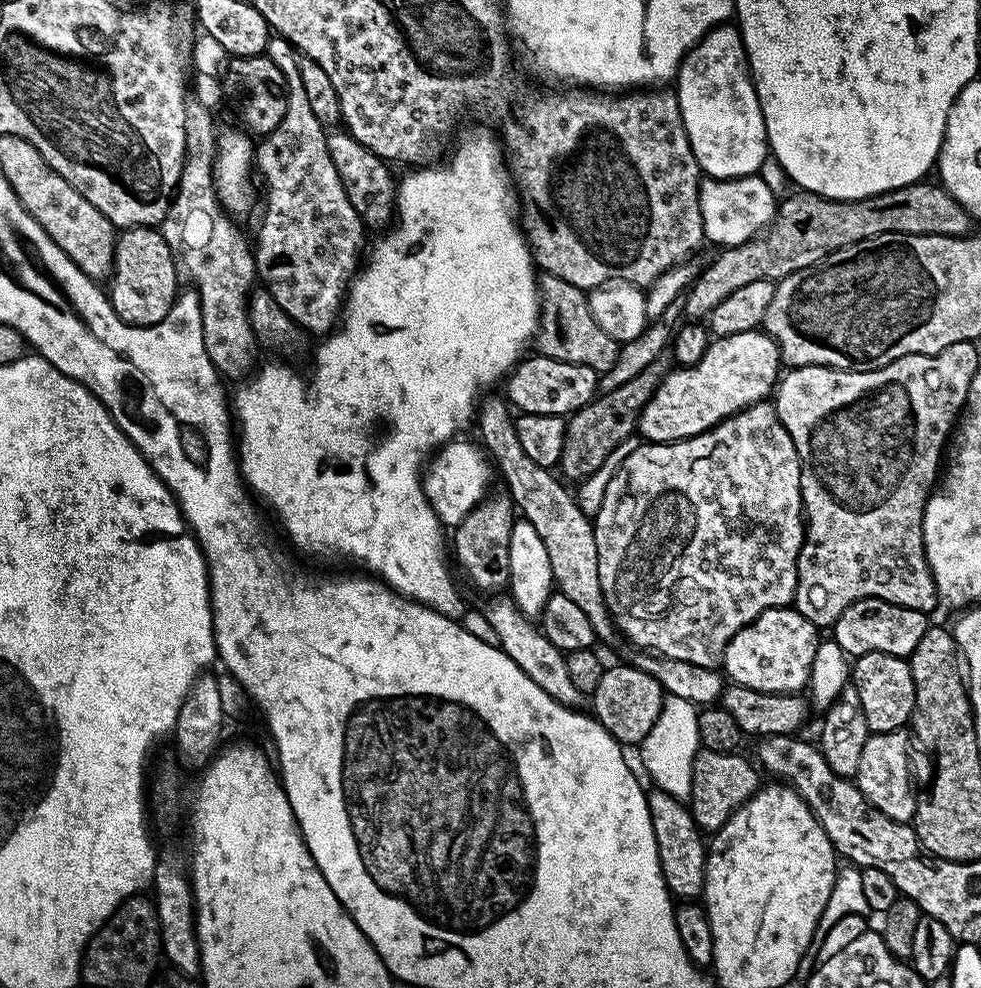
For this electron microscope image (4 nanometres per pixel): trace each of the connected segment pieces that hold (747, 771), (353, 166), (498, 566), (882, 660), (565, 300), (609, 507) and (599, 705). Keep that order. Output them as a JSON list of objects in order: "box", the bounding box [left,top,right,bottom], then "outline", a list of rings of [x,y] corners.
[{"box":[690,750,761,834],"outline":[[[701,750],[696,753],[692,767],[690,807],[694,822],[701,833],[715,834],[761,787],[761,773],[754,767],[753,761],[749,760],[743,760],[736,752]]]},{"box":[327,130,398,229],"outline":[[[347,130],[329,131],[327,138],[330,162],[334,162],[334,170],[338,170],[338,178],[342,182],[342,190],[346,190],[346,198],[350,198],[350,206],[358,210],[360,219],[369,229],[387,229],[394,220],[398,187],[397,181],[392,181],[392,172],[388,169],[391,167],[378,154],[362,146],[362,142],[358,142]]]},{"box":[450,494,514,594],"outline":[[[489,494],[476,505],[460,524],[455,525],[450,536],[450,544],[454,549],[454,560],[460,563],[460,568],[472,579],[476,588],[481,588],[488,594],[500,594],[510,584],[510,530],[514,523],[514,505],[511,496]]]},{"box":[850,652,916,733],"outline":[[[881,652],[857,656],[850,668],[850,684],[858,690],[869,733],[899,732],[911,721],[916,691],[912,666],[905,657]]]},{"box":[534,275,620,374],"outline":[[[541,275],[538,280],[540,289],[540,318],[534,333],[534,348],[541,356],[549,356],[562,362],[590,366],[597,374],[603,374],[614,366],[620,353],[620,344],[590,314],[585,289],[570,286],[557,276]]]},{"box":[592,402,806,668],"outline":[[[761,402],[752,404],[749,408],[742,412],[735,412],[731,418],[715,424],[713,428],[707,432],[691,436],[685,440],[673,440],[671,444],[653,444],[651,442],[641,443],[625,460],[620,463],[616,470],[616,476],[610,478],[610,486],[606,486],[606,498],[602,498],[602,506],[596,511],[592,529],[594,530],[594,542],[598,546],[598,578],[602,582],[602,594],[606,598],[606,606],[612,613],[612,623],[617,629],[624,631],[624,636],[632,644],[637,644],[640,650],[647,650],[649,653],[657,656],[669,656],[675,660],[682,662],[694,662],[694,666],[706,666],[707,668],[716,668],[721,663],[724,647],[730,642],[730,638],[734,638],[734,634],[738,634],[738,630],[742,630],[748,624],[754,622],[754,618],[758,618],[758,614],[762,614],[771,608],[787,608],[795,601],[796,598],[796,563],[800,557],[800,551],[804,545],[804,530],[806,521],[804,518],[804,503],[802,502],[802,494],[800,493],[800,459],[798,458],[798,450],[794,450],[794,442],[790,438],[790,434],[786,430],[786,426],[782,426],[782,422],[776,413],[775,403]]]},{"box":[590,663,666,746],"outline":[[[635,663],[605,667],[597,688],[590,693],[591,715],[617,740],[621,746],[638,746],[650,734],[654,722],[664,705],[666,693],[663,686],[646,670],[638,670]]]}]

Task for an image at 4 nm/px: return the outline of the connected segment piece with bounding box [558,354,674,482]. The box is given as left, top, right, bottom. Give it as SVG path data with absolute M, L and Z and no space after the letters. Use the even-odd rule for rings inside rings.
M671 355L660 356L650 362L650 366L642 370L642 374L637 374L635 378L630 378L630 382L618 386L618 390L597 395L596 399L567 417L564 425L564 445L558 465L559 471L564 471L565 481L579 482L586 479L590 474L594 474L594 470L598 470L598 466L602 466L605 458L614 454L618 445L633 439L646 402L650 402L654 390L658 390L658 386L667 378L673 367Z

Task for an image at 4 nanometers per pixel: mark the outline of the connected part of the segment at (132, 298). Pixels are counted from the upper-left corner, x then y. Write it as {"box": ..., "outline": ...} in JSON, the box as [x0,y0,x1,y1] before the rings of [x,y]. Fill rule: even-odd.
{"box":[106,227,178,328],"outline":[[[155,227],[126,228],[117,235],[110,283],[106,295],[122,322],[139,328],[154,326],[170,314],[178,295],[178,277],[170,246],[160,231]]]}

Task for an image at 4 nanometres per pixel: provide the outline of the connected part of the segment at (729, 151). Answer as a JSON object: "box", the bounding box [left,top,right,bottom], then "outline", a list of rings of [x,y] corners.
{"box":[674,23,770,180],"outline":[[[726,23],[711,28],[684,55],[680,70],[674,77],[674,91],[682,110],[682,122],[686,126],[692,153],[705,177],[714,180],[733,180],[759,173],[765,160],[769,159],[770,149],[766,122],[762,118],[752,74],[748,71],[748,56],[744,52],[744,40],[740,36],[739,27]]]}

